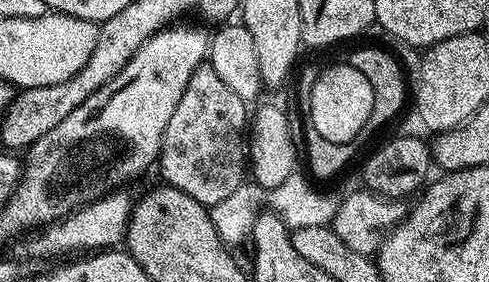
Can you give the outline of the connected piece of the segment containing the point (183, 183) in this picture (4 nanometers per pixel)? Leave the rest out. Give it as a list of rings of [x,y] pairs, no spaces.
[[[211,63],[197,66],[182,91],[182,99],[178,99],[178,107],[174,107],[174,115],[170,115],[170,123],[160,139],[160,156],[158,170],[165,177],[169,186],[196,199],[198,203],[211,207],[229,199],[236,191],[242,188],[246,181],[246,170],[249,168],[248,150],[246,148],[246,134],[250,129],[250,109],[245,101],[222,79],[218,79],[218,71],[214,71]]]

